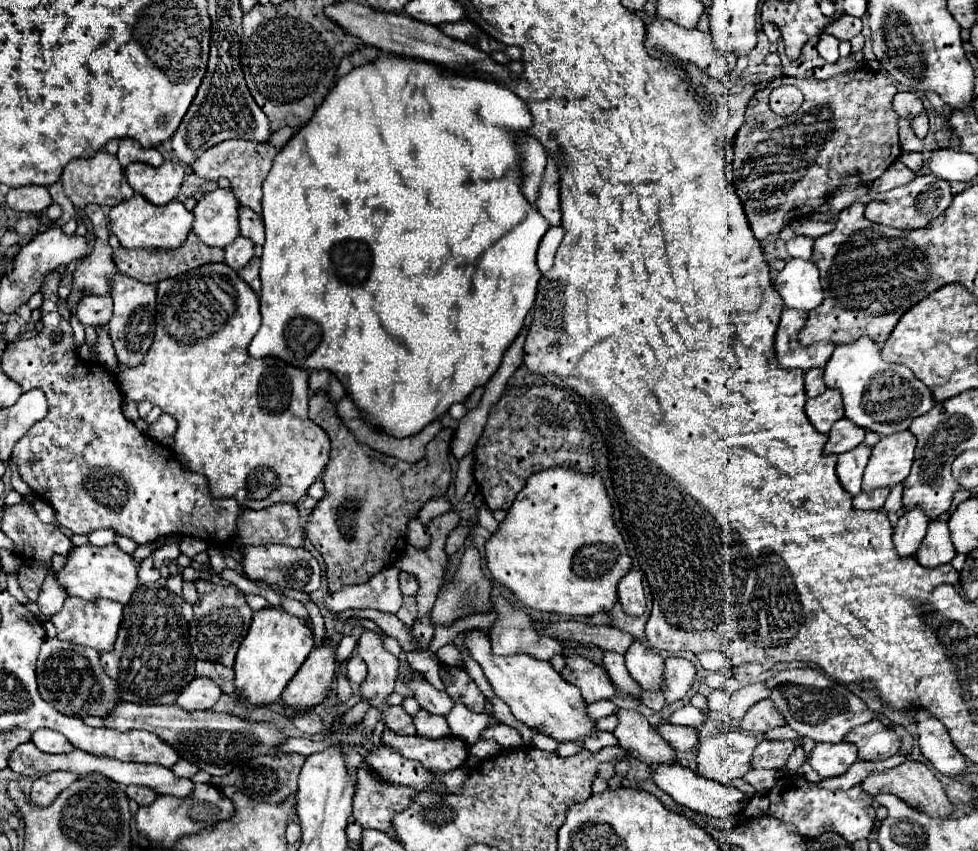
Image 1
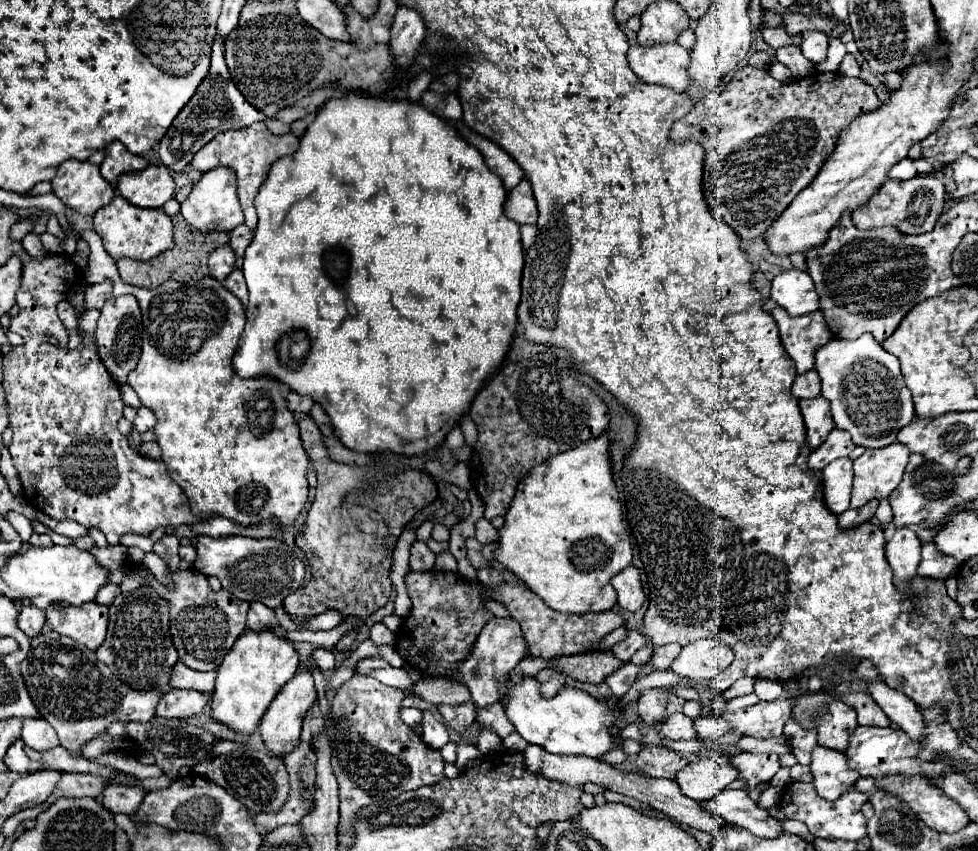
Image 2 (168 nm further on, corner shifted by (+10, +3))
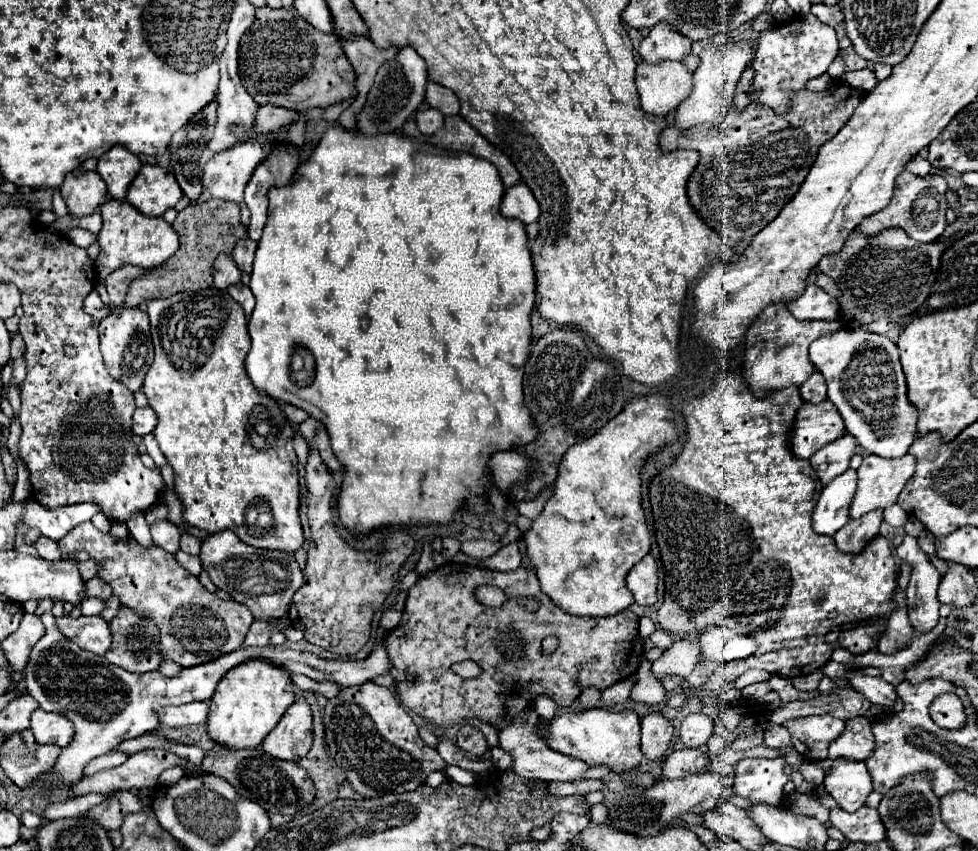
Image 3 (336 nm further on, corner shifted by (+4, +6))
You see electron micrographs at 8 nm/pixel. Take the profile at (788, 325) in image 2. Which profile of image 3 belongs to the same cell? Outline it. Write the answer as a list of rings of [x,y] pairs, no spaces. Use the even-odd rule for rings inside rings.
[[[782,305],[766,307],[766,311],[758,317],[746,335],[744,381],[754,397],[768,397],[778,389],[802,385],[814,373],[814,365],[808,359],[810,343],[838,329],[840,321],[796,321]]]

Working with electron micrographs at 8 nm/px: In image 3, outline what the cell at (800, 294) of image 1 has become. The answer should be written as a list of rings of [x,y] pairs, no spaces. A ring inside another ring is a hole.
[[[808,285],[804,295],[790,301],[788,311],[798,321],[834,321],[840,317],[840,303],[818,285]]]

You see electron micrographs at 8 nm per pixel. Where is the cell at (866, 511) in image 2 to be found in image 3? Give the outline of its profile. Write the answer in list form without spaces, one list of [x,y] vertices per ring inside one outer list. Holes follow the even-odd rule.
[[[880,509],[864,515],[858,521],[850,519],[834,535],[834,543],[836,543],[838,551],[858,555],[862,551],[862,547],[866,547],[880,533],[880,523],[882,523],[882,511]]]

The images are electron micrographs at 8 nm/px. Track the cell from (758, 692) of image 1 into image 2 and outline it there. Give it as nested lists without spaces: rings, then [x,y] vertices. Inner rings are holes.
[[[756,680],[754,692],[758,694],[760,700],[775,700],[782,694],[782,684],[770,680]]]

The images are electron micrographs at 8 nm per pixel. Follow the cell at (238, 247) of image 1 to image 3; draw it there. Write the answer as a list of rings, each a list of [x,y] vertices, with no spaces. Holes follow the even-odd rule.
[[[220,255],[214,261],[214,285],[216,285],[216,289],[228,289],[230,285],[240,283],[240,277],[242,277],[242,273],[234,265],[232,257]]]

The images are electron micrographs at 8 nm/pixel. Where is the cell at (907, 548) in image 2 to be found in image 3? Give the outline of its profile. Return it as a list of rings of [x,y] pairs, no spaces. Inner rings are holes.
[[[906,535],[904,543],[896,549],[896,555],[912,565],[912,577],[906,591],[912,627],[916,633],[930,633],[940,619],[940,601],[936,597],[940,573],[928,561],[926,553],[918,547],[916,537]]]

